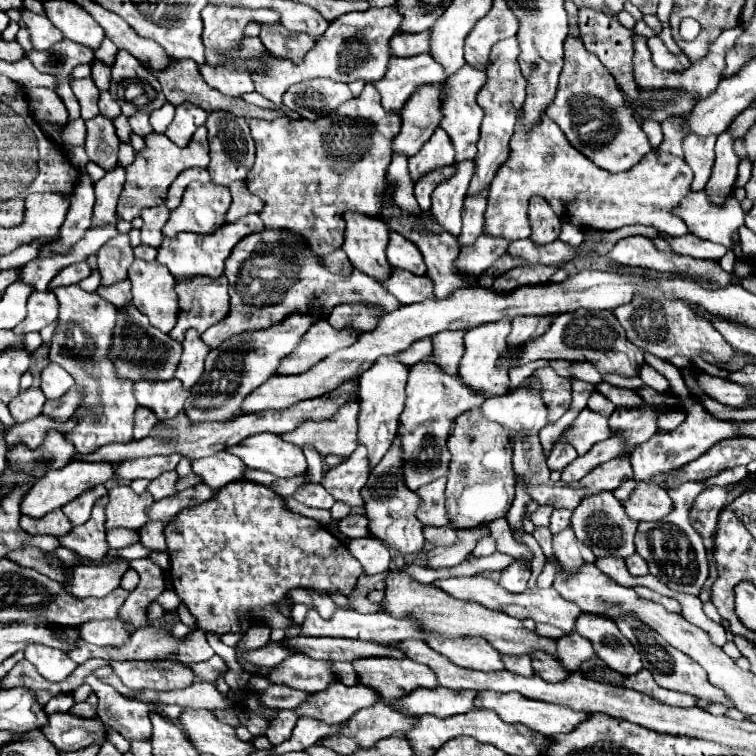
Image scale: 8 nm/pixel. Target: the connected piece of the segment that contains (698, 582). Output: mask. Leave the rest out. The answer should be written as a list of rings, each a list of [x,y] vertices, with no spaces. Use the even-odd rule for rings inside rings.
[[[702,480],[682,482],[668,490],[668,496],[674,500],[674,512],[656,522],[640,522],[636,532],[636,552],[648,562],[650,574],[654,574],[660,582],[676,592],[688,592],[698,596],[700,588],[708,580],[708,558],[702,536],[694,532],[690,524],[690,508],[694,498],[706,488]]]

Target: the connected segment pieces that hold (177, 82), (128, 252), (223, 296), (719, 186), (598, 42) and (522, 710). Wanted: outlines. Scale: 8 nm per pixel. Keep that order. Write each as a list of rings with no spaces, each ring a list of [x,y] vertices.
[[[172,60],[172,68],[166,68],[164,72],[158,72],[156,78],[160,80],[162,84],[162,92],[166,96],[166,100],[174,106],[182,104],[182,102],[190,102],[198,108],[202,108],[204,112],[216,112],[216,110],[222,110],[222,112],[228,112],[228,114],[234,114],[234,116],[244,116],[246,120],[250,118],[264,118],[264,120],[274,120],[274,118],[288,118],[292,120],[290,114],[282,112],[282,110],[264,110],[264,108],[258,108],[258,106],[252,106],[248,102],[244,102],[242,98],[230,98],[230,96],[224,96],[220,94],[218,90],[210,88],[200,72],[198,72],[198,64],[194,60]]]
[[[118,234],[116,238],[108,240],[98,250],[98,270],[102,276],[102,284],[110,286],[114,282],[124,280],[132,262],[134,262],[134,254],[128,234]]]
[[[200,276],[200,280],[182,280],[176,284],[176,292],[178,292],[178,298],[180,298],[180,316],[178,316],[178,322],[174,326],[174,330],[170,332],[170,336],[178,342],[184,340],[184,332],[188,328],[196,328],[198,332],[202,330],[204,322],[206,322],[206,328],[220,322],[226,314],[228,314],[228,278],[226,276],[220,276],[216,280],[208,280],[204,276]]]
[[[726,128],[716,142],[716,162],[714,162],[714,170],[708,182],[706,192],[720,192],[722,196],[728,196],[728,192],[734,190],[734,182],[738,176],[738,164],[740,158],[734,152],[734,136],[730,132],[730,128]]]
[[[584,8],[580,10],[578,14],[578,24],[580,24],[580,38],[584,42],[584,46],[588,48],[588,52],[596,54],[602,64],[610,70],[610,74],[616,78],[620,90],[632,100],[632,102],[638,102],[640,98],[640,92],[638,92],[638,86],[634,82],[634,66],[632,66],[632,56],[634,56],[634,44],[632,44],[632,30],[630,28],[624,28],[616,16],[606,16],[606,14],[600,14],[596,10],[590,10],[590,8]]]
[[[480,692],[478,698],[476,698],[476,708],[490,708],[494,710],[502,720],[510,722],[510,724],[524,724],[536,732],[542,732],[546,736],[554,736],[554,734],[568,734],[572,730],[576,730],[578,724],[582,724],[584,720],[590,718],[588,712],[578,712],[578,710],[572,710],[570,706],[564,706],[564,704],[548,704],[548,702],[540,702],[540,700],[528,700],[524,696],[520,696],[518,692],[506,692],[506,694],[500,694],[500,692]]]

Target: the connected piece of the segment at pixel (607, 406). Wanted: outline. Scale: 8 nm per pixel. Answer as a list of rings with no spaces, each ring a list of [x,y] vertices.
[[[594,392],[594,394],[588,398],[588,408],[592,408],[594,412],[602,412],[602,414],[610,416],[610,414],[612,414],[612,408],[614,408],[614,404],[612,404],[608,398],[604,398],[602,394]]]

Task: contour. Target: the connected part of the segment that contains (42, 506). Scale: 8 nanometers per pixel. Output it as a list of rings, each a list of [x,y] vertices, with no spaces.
[[[74,460],[60,470],[48,470],[42,478],[36,478],[32,488],[22,496],[20,512],[32,518],[40,518],[56,508],[62,508],[64,504],[80,496],[80,492],[86,492],[88,488],[94,488],[98,484],[104,484],[110,478],[112,478],[112,464],[88,464],[82,460]]]

